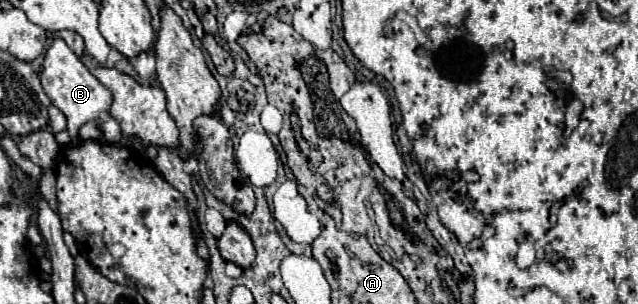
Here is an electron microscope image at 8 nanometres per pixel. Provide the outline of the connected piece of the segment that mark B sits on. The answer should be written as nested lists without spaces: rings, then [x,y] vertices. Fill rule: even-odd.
[[[54,37],[54,45],[44,55],[40,83],[46,91],[46,95],[52,99],[52,103],[66,115],[70,137],[76,137],[80,127],[90,121],[98,123],[98,127],[102,129],[102,135],[108,141],[116,141],[120,137],[120,125],[110,113],[112,93],[80,63],[76,53],[60,37]]]

